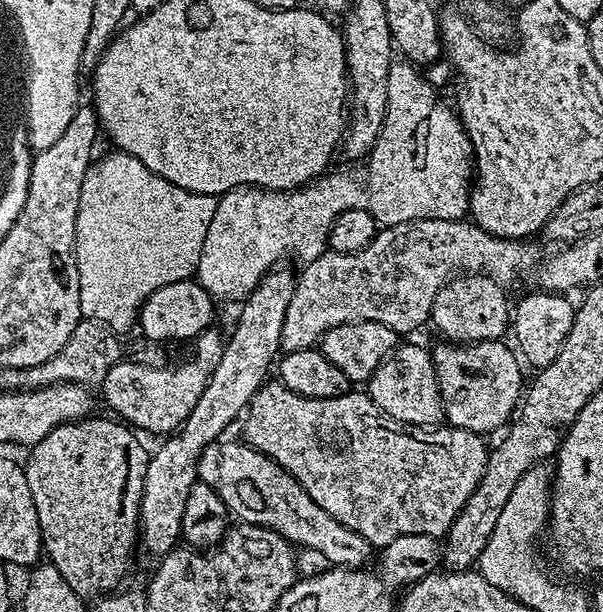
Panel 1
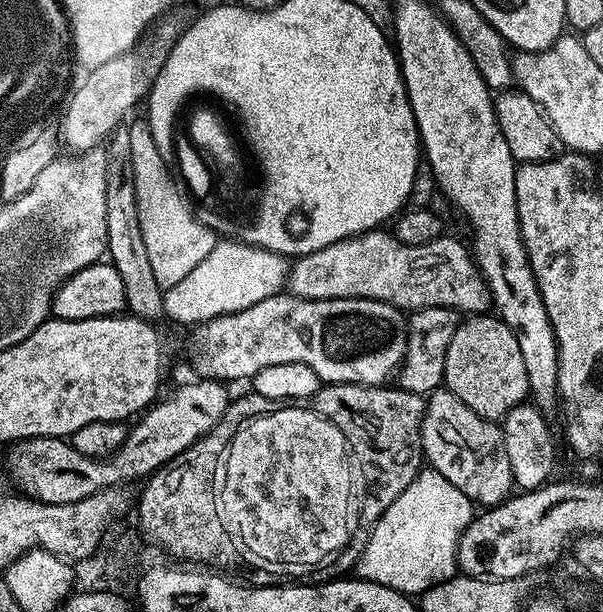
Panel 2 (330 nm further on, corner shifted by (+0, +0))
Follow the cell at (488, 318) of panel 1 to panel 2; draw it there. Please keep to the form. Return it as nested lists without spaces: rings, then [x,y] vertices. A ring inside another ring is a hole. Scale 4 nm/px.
[[[472,314],[461,319],[446,350],[443,387],[482,418],[503,421],[509,409],[529,395],[526,362],[513,328],[496,314]]]

